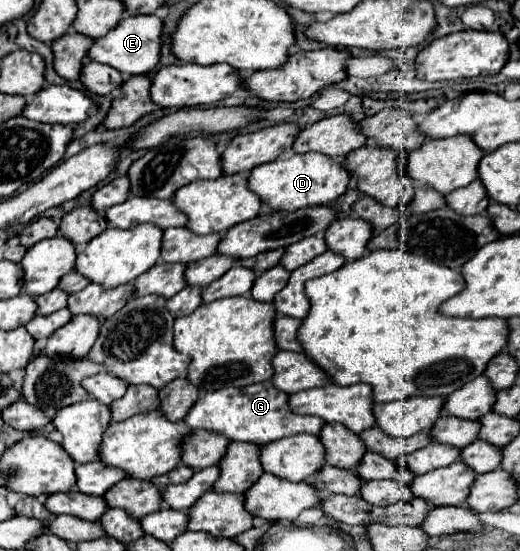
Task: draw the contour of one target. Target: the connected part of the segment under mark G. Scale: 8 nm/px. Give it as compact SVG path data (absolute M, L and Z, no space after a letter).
M269 381L253 383L249 387L227 387L219 391L211 391L205 397L197 399L197 403L187 411L183 419L185 427L213 431L229 441L245 441L255 445L265 445L275 439L291 437L297 433L311 433L317 435L325 425L323 419L309 417L309 415L295 415L289 411L287 393L277 391Z

